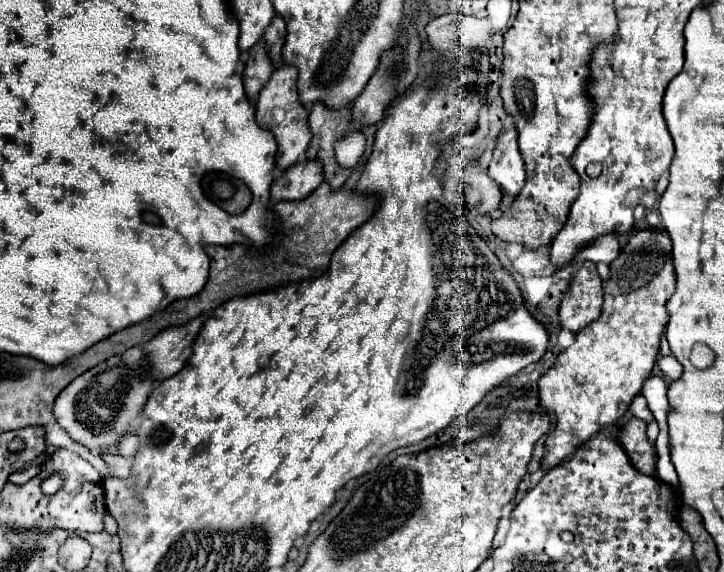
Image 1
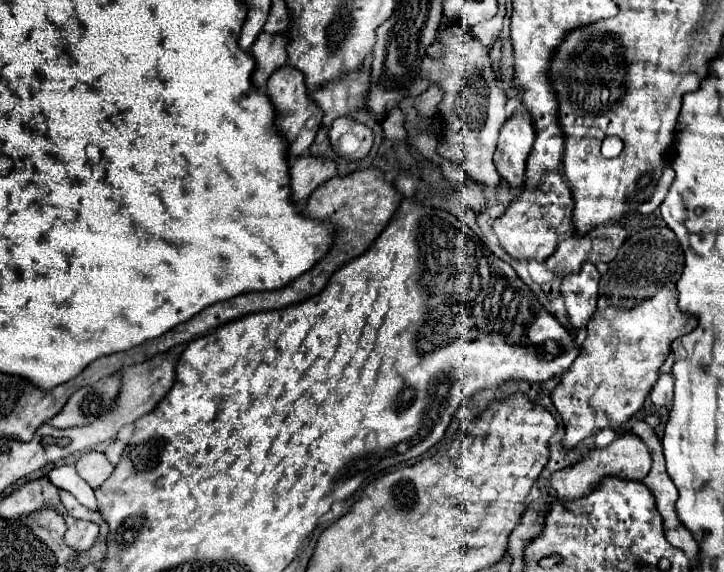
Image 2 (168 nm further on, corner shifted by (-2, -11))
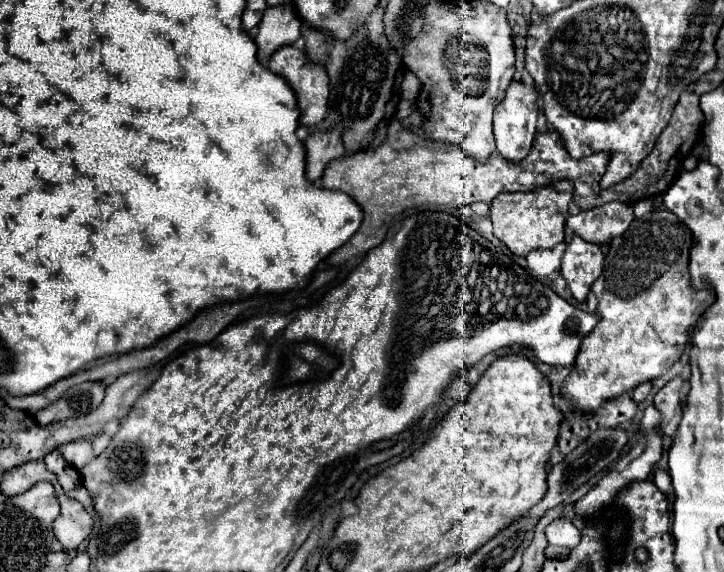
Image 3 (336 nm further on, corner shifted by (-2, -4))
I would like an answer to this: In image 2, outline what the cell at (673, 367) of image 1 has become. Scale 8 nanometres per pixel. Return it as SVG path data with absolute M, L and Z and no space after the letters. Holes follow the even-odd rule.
M662 373L658 383L654 385L654 389L650 391L650 399L654 405L658 407L668 407L672 403L672 389L674 389L674 379L672 375Z

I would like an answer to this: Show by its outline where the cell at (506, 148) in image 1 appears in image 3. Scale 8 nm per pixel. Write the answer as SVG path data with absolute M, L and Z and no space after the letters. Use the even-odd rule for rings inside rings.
M512 80L504 100L496 106L496 112L494 112L496 148L498 148L498 154L504 156L504 160L508 160L508 162L524 160L532 148L532 142L536 138L536 120L540 114L536 100L538 100L538 92L534 88L524 86L518 80Z

